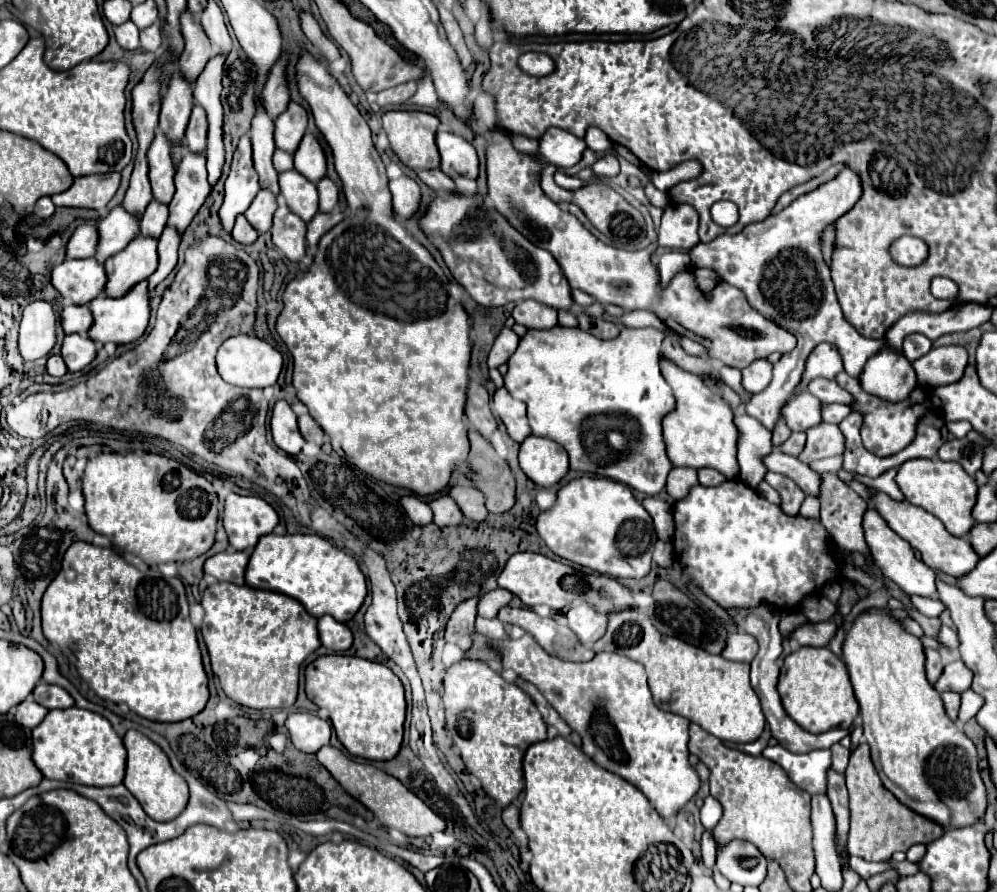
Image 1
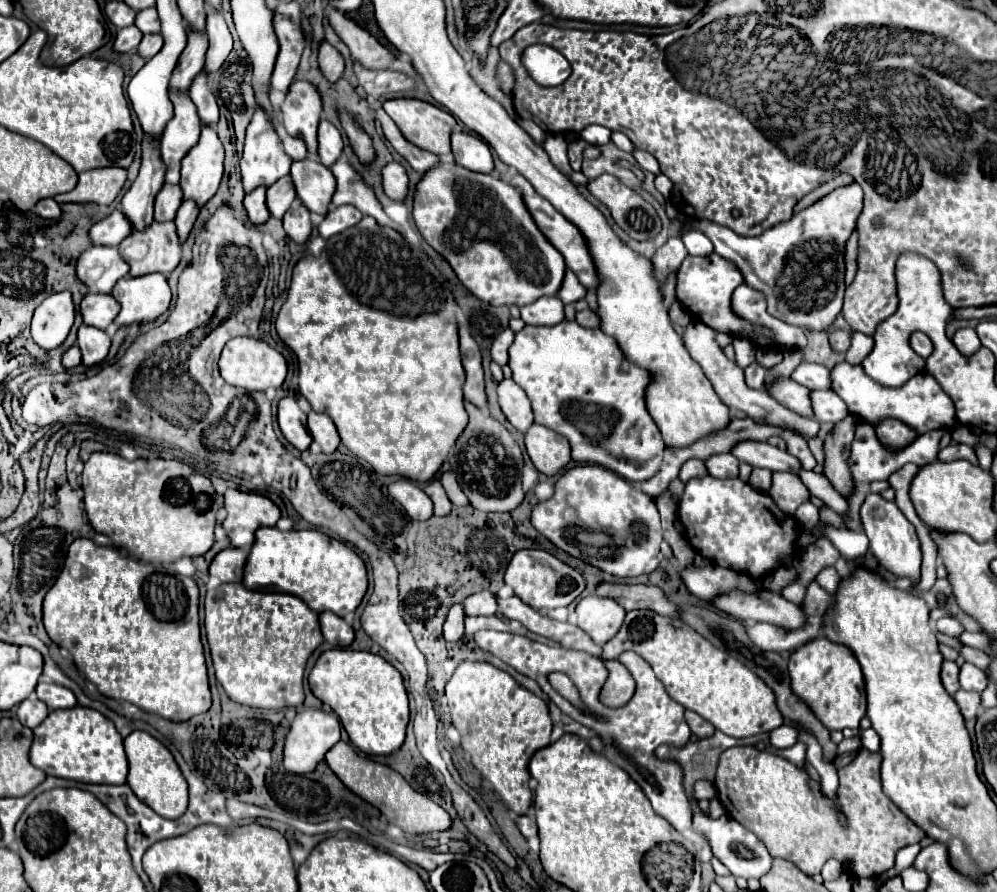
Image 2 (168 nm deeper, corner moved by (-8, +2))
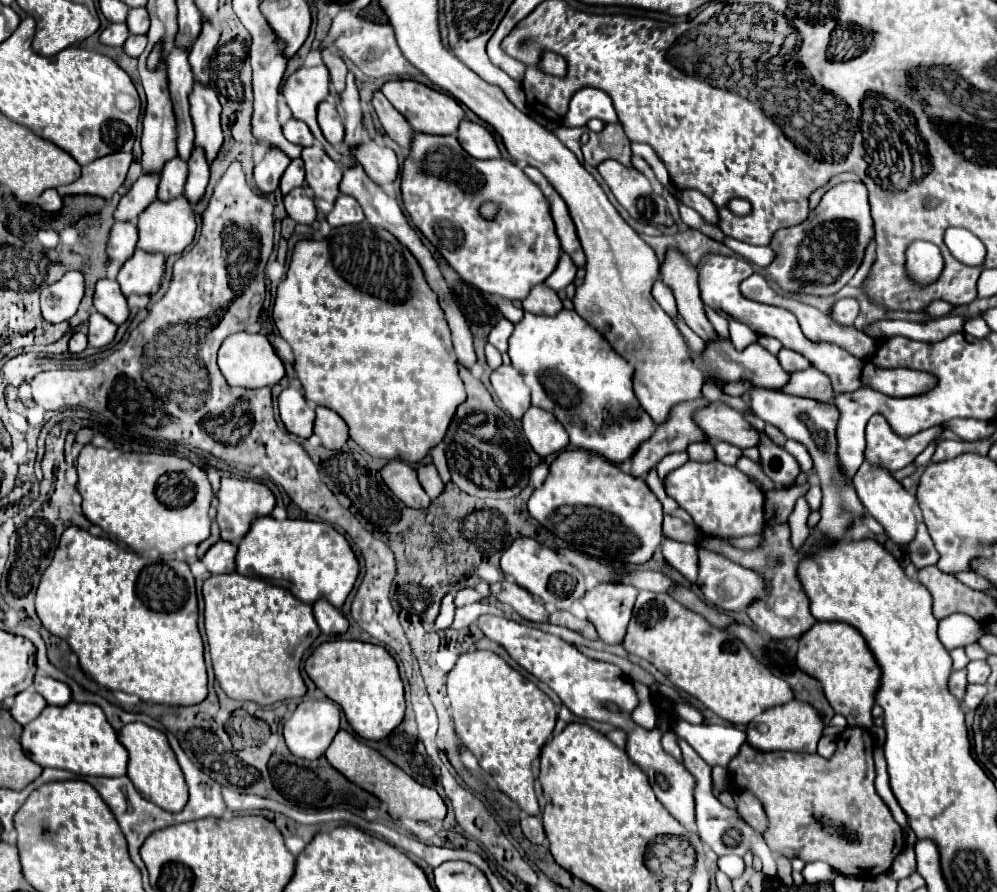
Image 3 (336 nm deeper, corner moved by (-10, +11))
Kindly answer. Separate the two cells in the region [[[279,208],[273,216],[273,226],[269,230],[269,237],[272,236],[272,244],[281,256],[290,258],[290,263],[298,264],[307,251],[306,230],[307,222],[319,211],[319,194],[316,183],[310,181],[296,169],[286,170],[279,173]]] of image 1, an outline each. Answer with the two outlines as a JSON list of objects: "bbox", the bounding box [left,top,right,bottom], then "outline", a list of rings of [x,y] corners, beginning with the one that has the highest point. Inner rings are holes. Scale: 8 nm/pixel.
[{"bbox":[279,169,319,223],"outline":[[[292,169],[279,173],[279,189],[280,198],[285,199],[288,208],[305,223],[311,220],[319,211],[319,194],[316,183],[306,179],[298,170]]]},{"bbox":[269,198,307,264],"outline":[[[279,198],[279,208],[273,216],[273,226],[269,230],[269,237],[272,236],[272,244],[281,256],[290,258],[290,263],[298,264],[307,251],[306,242],[307,223],[297,214],[294,214],[285,202]]]}]

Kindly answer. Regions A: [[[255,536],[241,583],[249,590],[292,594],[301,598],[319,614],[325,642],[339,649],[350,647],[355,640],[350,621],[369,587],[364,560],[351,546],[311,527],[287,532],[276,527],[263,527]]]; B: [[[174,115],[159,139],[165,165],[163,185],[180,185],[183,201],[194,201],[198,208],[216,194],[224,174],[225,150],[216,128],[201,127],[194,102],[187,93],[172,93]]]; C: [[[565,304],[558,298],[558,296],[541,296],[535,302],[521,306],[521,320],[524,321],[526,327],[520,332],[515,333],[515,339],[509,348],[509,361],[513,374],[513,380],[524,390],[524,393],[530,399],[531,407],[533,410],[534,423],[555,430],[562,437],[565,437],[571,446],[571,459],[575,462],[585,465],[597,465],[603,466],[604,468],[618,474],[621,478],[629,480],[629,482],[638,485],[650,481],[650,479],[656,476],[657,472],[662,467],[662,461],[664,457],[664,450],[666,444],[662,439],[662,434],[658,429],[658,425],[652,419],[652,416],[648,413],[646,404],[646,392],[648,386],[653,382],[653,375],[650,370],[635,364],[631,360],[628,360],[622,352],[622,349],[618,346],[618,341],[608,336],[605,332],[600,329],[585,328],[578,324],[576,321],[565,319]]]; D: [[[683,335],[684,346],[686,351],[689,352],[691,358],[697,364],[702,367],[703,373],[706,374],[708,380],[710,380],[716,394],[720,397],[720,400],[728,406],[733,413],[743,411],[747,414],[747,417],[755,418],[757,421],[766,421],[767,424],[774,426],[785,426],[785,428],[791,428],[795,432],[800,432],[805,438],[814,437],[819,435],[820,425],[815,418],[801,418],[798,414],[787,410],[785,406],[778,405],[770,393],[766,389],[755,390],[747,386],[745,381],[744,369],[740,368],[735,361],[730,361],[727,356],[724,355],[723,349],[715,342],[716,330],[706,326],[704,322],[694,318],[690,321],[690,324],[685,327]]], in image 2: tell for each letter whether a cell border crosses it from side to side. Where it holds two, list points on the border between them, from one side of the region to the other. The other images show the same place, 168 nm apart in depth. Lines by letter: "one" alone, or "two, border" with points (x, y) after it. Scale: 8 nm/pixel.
A: two, border (319, 615), (324, 610), (329, 610), (350, 620)
B: two, border (201, 127), (197, 142), (180, 161), (179, 184)
C: two, border (564, 319), (554, 325), (526, 325)
D: one

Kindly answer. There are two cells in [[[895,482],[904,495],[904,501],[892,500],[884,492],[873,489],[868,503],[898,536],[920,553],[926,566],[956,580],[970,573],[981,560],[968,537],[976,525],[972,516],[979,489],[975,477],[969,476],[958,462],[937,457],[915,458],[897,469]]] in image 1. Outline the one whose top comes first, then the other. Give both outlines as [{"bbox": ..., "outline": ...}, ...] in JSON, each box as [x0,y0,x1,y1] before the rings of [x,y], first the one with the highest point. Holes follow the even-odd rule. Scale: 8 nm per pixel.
[{"bbox":[895,457,979,537],"outline":[[[937,457],[915,458],[904,462],[897,469],[895,482],[906,502],[923,508],[929,514],[939,518],[953,536],[967,537],[976,525],[972,509],[976,505],[979,487],[976,485],[975,477],[969,476],[958,462],[943,461]]]},{"bbox":[868,489,981,579],"outline":[[[873,489],[871,499],[868,502],[876,508],[883,520],[889,524],[890,528],[901,536],[914,551],[918,551],[926,566],[939,571],[941,575],[951,576],[953,578],[962,579],[966,574],[970,573],[976,565],[978,565],[981,557],[974,551],[969,537],[956,537],[950,534],[944,527],[944,523],[926,512],[923,508],[913,506],[910,502],[892,500],[889,495]]]}]

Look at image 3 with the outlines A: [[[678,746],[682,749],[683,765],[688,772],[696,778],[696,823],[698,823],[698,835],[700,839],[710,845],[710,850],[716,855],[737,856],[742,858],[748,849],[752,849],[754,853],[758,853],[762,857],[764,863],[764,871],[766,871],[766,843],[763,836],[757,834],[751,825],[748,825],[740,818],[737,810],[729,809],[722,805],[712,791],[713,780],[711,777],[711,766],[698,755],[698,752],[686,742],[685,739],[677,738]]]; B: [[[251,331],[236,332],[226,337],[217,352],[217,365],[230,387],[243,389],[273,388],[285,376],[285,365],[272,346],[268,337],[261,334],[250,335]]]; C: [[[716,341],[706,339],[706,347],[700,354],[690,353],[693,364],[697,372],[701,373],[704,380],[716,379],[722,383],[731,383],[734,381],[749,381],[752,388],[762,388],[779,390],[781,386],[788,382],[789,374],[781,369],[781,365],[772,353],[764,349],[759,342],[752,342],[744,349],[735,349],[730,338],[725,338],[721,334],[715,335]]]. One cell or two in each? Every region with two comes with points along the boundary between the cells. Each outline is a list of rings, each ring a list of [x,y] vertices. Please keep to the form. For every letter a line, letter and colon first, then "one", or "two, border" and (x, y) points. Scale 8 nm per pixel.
A: one
B: one
C: one

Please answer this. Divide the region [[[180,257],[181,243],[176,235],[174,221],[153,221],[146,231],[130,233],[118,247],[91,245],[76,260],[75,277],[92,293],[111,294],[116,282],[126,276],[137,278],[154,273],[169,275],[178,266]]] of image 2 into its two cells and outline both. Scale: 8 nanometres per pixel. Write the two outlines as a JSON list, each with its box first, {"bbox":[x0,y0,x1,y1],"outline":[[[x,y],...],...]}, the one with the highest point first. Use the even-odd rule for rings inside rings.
[{"bbox":[117,221,181,276],"outline":[[[174,221],[152,222],[142,233],[130,233],[117,247],[119,257],[130,267],[127,276],[169,275],[181,261],[181,243]]]},{"bbox":[75,245,130,294],"outline":[[[91,245],[75,263],[77,281],[98,294],[111,294],[116,282],[129,271],[130,267],[119,257],[117,247]]]}]

